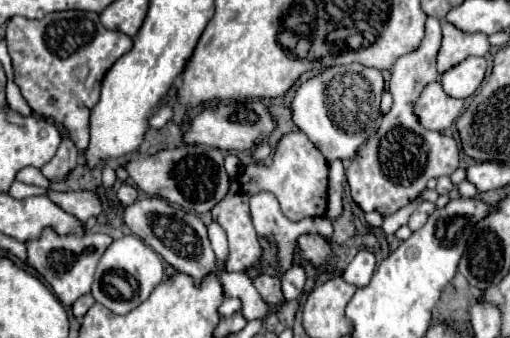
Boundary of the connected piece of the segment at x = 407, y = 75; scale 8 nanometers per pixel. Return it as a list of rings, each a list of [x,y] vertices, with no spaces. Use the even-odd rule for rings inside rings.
[[[428,17],[426,37],[422,39],[420,47],[400,57],[392,67],[388,89],[392,93],[394,105],[390,113],[382,117],[376,135],[366,141],[366,145],[358,151],[356,159],[346,169],[350,195],[364,213],[378,211],[382,217],[392,215],[406,203],[412,203],[418,197],[418,193],[426,187],[428,179],[450,175],[458,167],[456,141],[438,131],[424,129],[418,123],[418,117],[412,113],[412,105],[420,97],[422,89],[428,83],[438,81],[438,71],[436,71],[438,45],[442,45],[440,21],[436,17]]]

